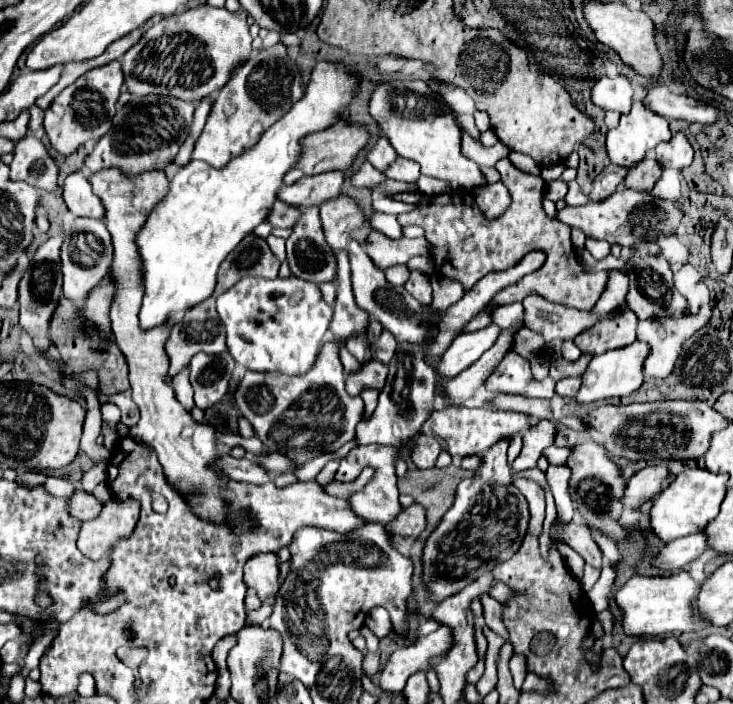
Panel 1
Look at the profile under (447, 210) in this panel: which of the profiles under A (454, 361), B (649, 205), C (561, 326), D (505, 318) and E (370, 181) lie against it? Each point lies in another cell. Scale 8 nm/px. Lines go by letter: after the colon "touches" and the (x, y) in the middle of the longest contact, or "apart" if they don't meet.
A: touches (477, 329)
B: touches (564, 222)
C: touches (555, 302)
D: touches (500, 304)
E: apart

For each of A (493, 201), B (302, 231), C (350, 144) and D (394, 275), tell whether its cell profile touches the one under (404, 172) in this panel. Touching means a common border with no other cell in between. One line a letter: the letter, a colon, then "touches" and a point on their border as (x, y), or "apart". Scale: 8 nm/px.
A: apart
B: apart
C: apart
D: apart

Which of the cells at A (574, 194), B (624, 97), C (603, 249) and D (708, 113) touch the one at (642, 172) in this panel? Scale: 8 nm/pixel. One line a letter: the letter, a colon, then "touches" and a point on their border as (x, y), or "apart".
A: apart
B: apart
C: apart
D: apart

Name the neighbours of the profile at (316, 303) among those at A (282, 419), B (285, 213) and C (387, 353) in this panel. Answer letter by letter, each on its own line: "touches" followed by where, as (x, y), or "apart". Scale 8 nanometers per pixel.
A: touches (290, 375)
B: apart
C: apart

